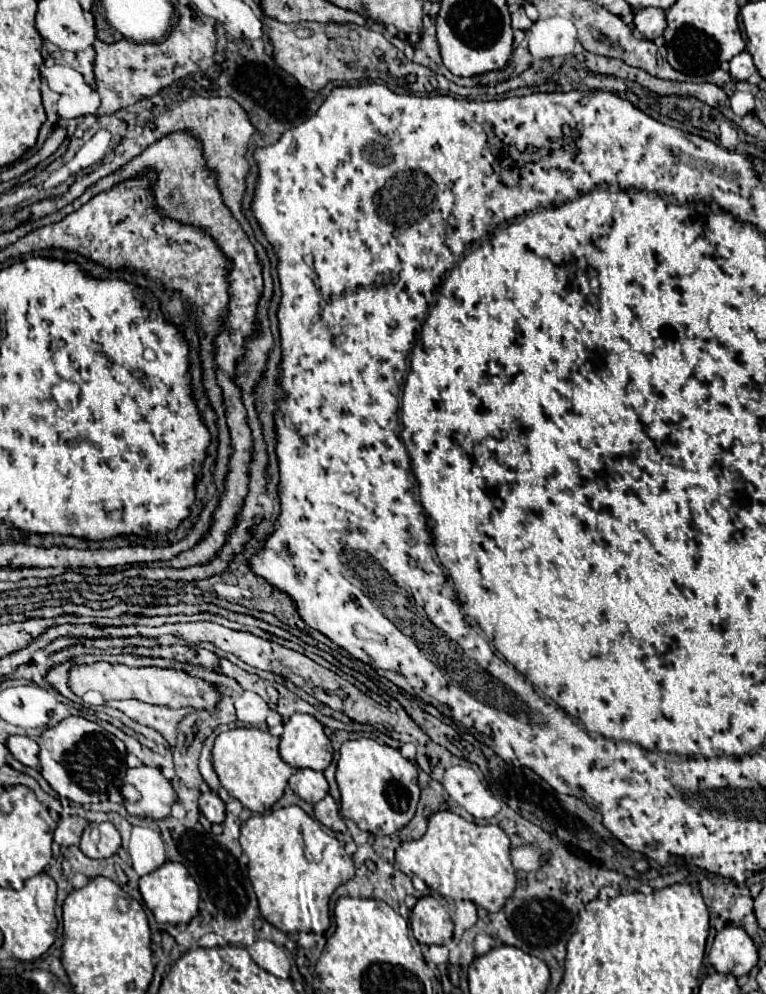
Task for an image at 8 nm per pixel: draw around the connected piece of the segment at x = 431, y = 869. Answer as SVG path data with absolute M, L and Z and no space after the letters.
M452 811L434 813L420 839L404 841L396 849L394 867L408 877L420 877L446 899L468 899L486 911L500 911L516 887L508 835L498 825L476 825Z

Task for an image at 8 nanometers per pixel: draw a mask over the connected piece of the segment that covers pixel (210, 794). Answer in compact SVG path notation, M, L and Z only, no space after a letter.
M206 791L200 795L200 811L210 823L222 823L226 817L226 807L214 791Z

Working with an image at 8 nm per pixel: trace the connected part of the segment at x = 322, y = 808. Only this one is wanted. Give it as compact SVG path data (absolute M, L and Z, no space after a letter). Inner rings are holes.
M326 795L322 801L318 801L318 803L314 805L314 815L316 815L316 819L318 819L324 827L328 827L328 829L332 829L332 831L346 833L346 825L344 825L344 821L342 821L342 817L340 817L338 805L336 805L336 801L334 801L330 795Z

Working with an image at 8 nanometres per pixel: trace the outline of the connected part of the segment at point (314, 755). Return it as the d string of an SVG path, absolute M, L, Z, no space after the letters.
M294 713L280 735L280 757L294 769L324 771L332 761L332 743L324 727L304 713Z

